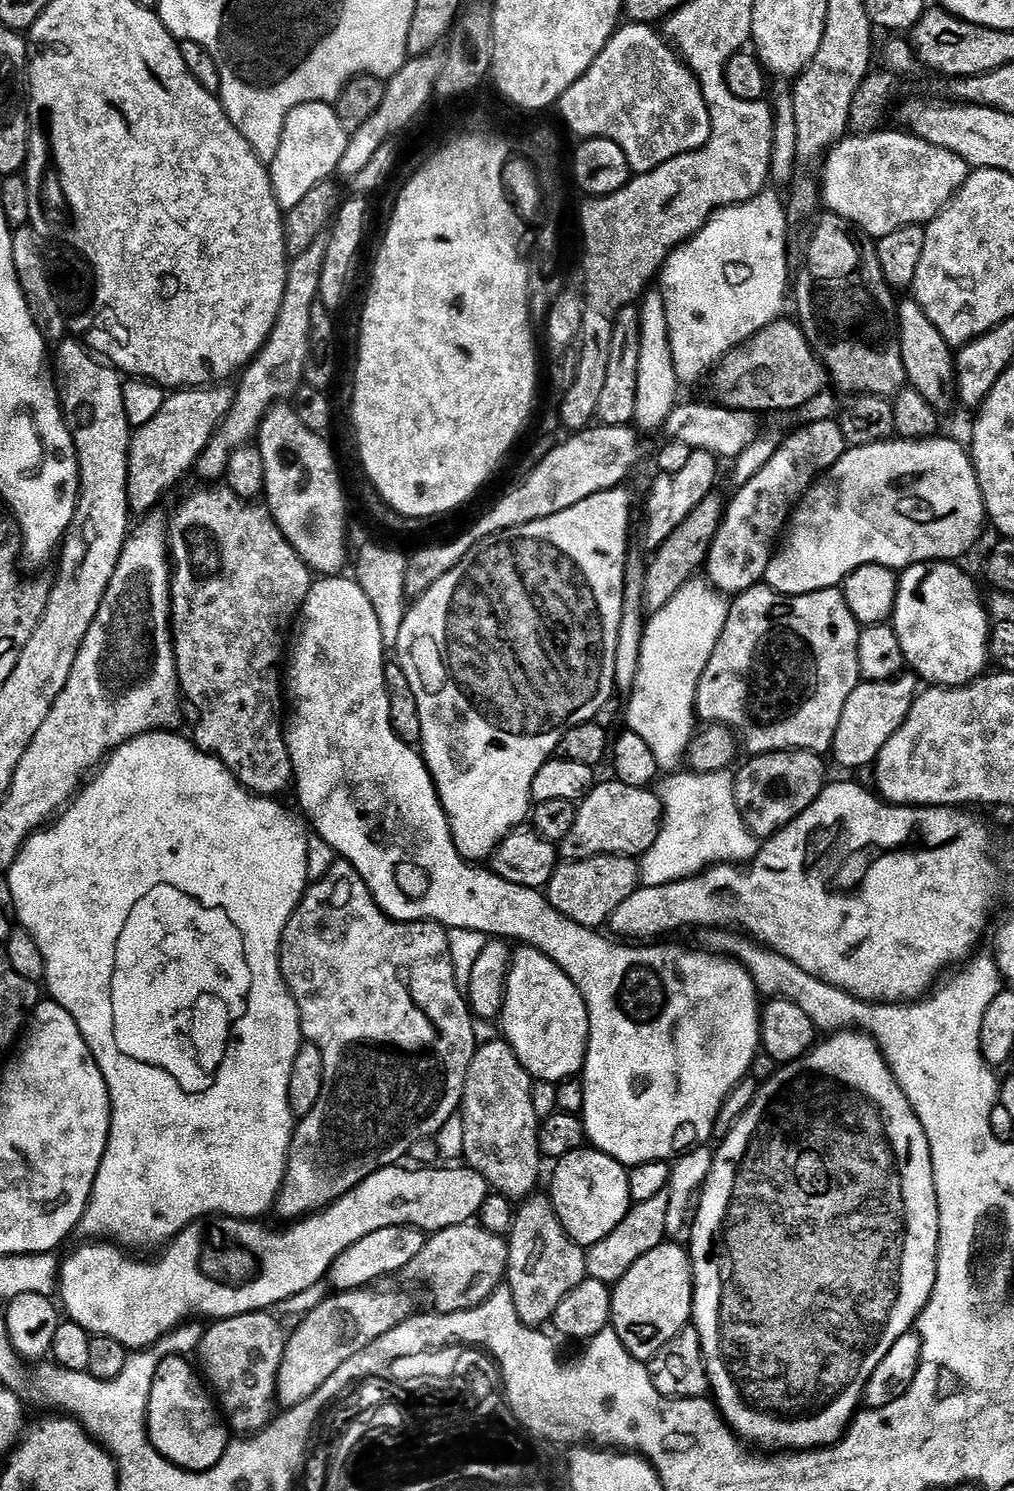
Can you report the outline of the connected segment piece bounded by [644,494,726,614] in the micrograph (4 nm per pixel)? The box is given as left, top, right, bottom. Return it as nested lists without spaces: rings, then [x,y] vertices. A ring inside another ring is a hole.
[[[719,494],[707,496],[672,534],[662,541],[659,548],[651,553],[646,564],[644,579],[644,611],[651,614],[662,610],[666,602],[682,590],[682,586],[693,579],[696,571],[705,567],[712,539],[718,534],[720,522],[726,511],[725,497]]]

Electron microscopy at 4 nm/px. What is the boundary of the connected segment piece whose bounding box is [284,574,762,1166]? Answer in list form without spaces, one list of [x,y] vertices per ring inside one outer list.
[[[341,574],[341,575],[339,575],[339,576],[330,576],[330,577],[327,577],[327,578],[320,578],[320,579],[317,579],[317,580],[316,580],[316,581],[315,581],[315,583],[313,583],[313,585],[312,585],[312,589],[311,589],[311,590],[310,590],[310,591],[309,591],[309,592],[308,592],[308,597],[307,597],[307,598],[306,598],[306,602],[305,602],[305,603],[304,603],[304,606],[303,606],[303,609],[302,609],[302,619],[301,619],[301,620],[300,620],[300,621],[299,621],[299,624],[300,624],[300,623],[301,623],[301,624],[300,624],[300,633],[298,633],[298,634],[297,634],[297,636],[296,636],[296,641],[294,641],[294,642],[293,642],[293,644],[292,644],[292,641],[291,641],[291,644],[290,644],[290,651],[289,651],[289,652],[288,652],[288,653],[287,653],[287,656],[286,656],[286,696],[287,696],[287,699],[288,699],[288,701],[287,701],[287,704],[286,704],[286,708],[287,708],[287,711],[288,711],[288,712],[289,712],[289,713],[290,713],[290,719],[289,719],[289,720],[288,720],[288,721],[287,721],[287,724],[286,724],[286,731],[285,731],[285,733],[284,733],[284,741],[285,741],[285,742],[286,742],[286,743],[287,743],[287,744],[288,744],[288,753],[289,753],[289,754],[290,754],[290,758],[291,758],[291,759],[292,759],[292,775],[293,775],[293,777],[294,777],[294,792],[295,792],[295,788],[296,788],[296,792],[297,792],[297,794],[298,794],[298,795],[300,795],[300,804],[301,804],[301,806],[302,806],[302,807],[304,807],[304,812],[305,812],[305,814],[306,814],[306,815],[308,815],[308,820],[309,820],[309,821],[308,821],[308,820],[307,820],[307,823],[308,823],[308,824],[309,824],[309,825],[310,825],[310,828],[311,828],[311,824],[310,824],[310,823],[312,823],[312,828],[313,828],[313,830],[314,830],[314,831],[316,831],[316,832],[317,832],[317,834],[318,834],[318,835],[320,835],[320,836],[321,836],[321,838],[322,838],[322,839],[324,839],[324,840],[325,840],[325,842],[326,842],[326,843],[328,843],[328,844],[329,844],[329,846],[330,846],[330,847],[332,847],[332,848],[333,848],[333,850],[334,850],[334,851],[336,851],[336,852],[337,852],[337,853],[336,853],[336,854],[335,854],[335,855],[336,855],[336,856],[337,856],[337,857],[339,857],[339,859],[341,859],[341,860],[348,860],[348,861],[349,861],[349,862],[350,862],[350,866],[354,866],[354,870],[358,870],[358,874],[359,874],[359,875],[360,875],[360,877],[361,877],[361,878],[362,878],[362,882],[366,882],[366,886],[367,886],[367,887],[368,887],[368,889],[369,889],[369,890],[370,890],[370,894],[371,894],[371,895],[372,895],[372,897],[373,897],[373,898],[374,898],[374,902],[375,902],[375,903],[376,903],[376,904],[377,904],[377,906],[378,906],[378,907],[379,907],[379,908],[380,908],[380,909],[381,909],[381,910],[383,910],[383,912],[384,912],[384,913],[386,913],[386,915],[387,915],[387,916],[389,916],[389,917],[390,917],[390,919],[392,919],[392,920],[435,920],[435,921],[436,921],[436,923],[438,923],[438,924],[442,924],[442,925],[444,925],[444,927],[445,927],[445,928],[447,928],[447,929],[460,929],[460,930],[462,930],[462,931],[481,931],[481,932],[482,932],[482,933],[484,933],[484,934],[485,934],[485,935],[486,935],[486,937],[489,937],[489,938],[511,938],[511,939],[512,939],[512,940],[513,940],[513,941],[515,941],[515,940],[514,940],[514,939],[516,939],[516,940],[521,940],[521,941],[520,941],[520,942],[519,942],[519,943],[520,943],[520,944],[521,944],[521,945],[524,945],[524,946],[527,946],[527,947],[530,947],[530,948],[537,948],[537,949],[538,949],[538,951],[539,951],[539,952],[541,952],[541,953],[542,953],[542,954],[546,954],[546,955],[547,955],[547,956],[549,956],[549,958],[550,958],[550,959],[552,959],[552,961],[553,961],[553,962],[554,962],[554,963],[555,963],[555,964],[557,964],[557,965],[558,965],[558,966],[559,966],[559,967],[560,967],[560,968],[561,968],[561,969],[562,969],[562,970],[563,970],[563,971],[564,971],[564,972],[565,972],[565,973],[566,973],[566,974],[567,974],[567,976],[568,976],[568,977],[569,977],[569,978],[570,978],[570,982],[574,982],[574,986],[578,986],[578,990],[579,990],[579,991],[580,991],[580,993],[581,993],[581,994],[582,994],[582,998],[583,998],[583,999],[584,999],[584,1001],[585,1001],[585,1002],[586,1002],[586,1006],[587,1006],[587,1007],[588,1007],[588,1017],[589,1017],[589,1018],[590,1018],[590,1034],[589,1034],[589,1035],[588,1035],[588,1053],[587,1053],[587,1054],[586,1054],[586,1058],[585,1058],[585,1059],[584,1059],[584,1071],[583,1071],[583,1073],[582,1073],[582,1081],[583,1081],[583,1080],[584,1080],[584,1112],[583,1112],[583,1111],[582,1111],[582,1119],[583,1119],[583,1122],[584,1122],[584,1131],[585,1131],[585,1133],[586,1133],[586,1136],[587,1136],[587,1139],[588,1139],[588,1140],[589,1140],[589,1141],[590,1141],[590,1144],[591,1144],[591,1147],[593,1147],[593,1148],[595,1148],[595,1149],[596,1149],[596,1151],[598,1151],[598,1152],[604,1152],[604,1153],[606,1153],[606,1154],[607,1154],[607,1156],[609,1156],[609,1157],[610,1157],[610,1158],[614,1158],[614,1159],[615,1159],[615,1160],[617,1160],[617,1161],[618,1161],[618,1163],[620,1163],[620,1164],[622,1164],[622,1165],[625,1165],[625,1166],[633,1166],[633,1165],[632,1165],[632,1164],[636,1164],[636,1165],[635,1165],[635,1166],[643,1166],[643,1165],[645,1165],[645,1164],[654,1164],[654,1163],[657,1163],[657,1162],[668,1162],[668,1161],[671,1161],[671,1159],[670,1159],[670,1158],[671,1158],[671,1156],[676,1156],[676,1155],[678,1155],[678,1154],[679,1154],[679,1152],[684,1152],[684,1151],[686,1151],[686,1150],[687,1150],[687,1148],[692,1148],[692,1147],[694,1147],[694,1146],[695,1146],[695,1144],[704,1144],[704,1143],[706,1143],[706,1142],[707,1142],[707,1140],[708,1140],[708,1139],[710,1139],[710,1138],[711,1138],[711,1136],[712,1136],[712,1131],[714,1131],[714,1130],[715,1130],[715,1128],[716,1128],[716,1119],[718,1119],[718,1118],[719,1118],[719,1116],[720,1116],[720,1107],[722,1107],[722,1106],[723,1106],[723,1104],[724,1104],[724,1103],[726,1103],[726,1102],[727,1102],[727,1100],[728,1100],[728,1095],[730,1095],[730,1094],[731,1094],[731,1092],[732,1092],[732,1091],[734,1091],[734,1090],[735,1090],[735,1088],[736,1088],[736,1087],[738,1087],[738,1086],[739,1086],[739,1084],[740,1084],[740,1079],[742,1079],[742,1078],[743,1078],[743,1076],[744,1076],[744,1075],[746,1075],[746,1074],[747,1074],[747,1072],[748,1072],[748,1071],[750,1071],[750,1070],[751,1070],[751,1068],[752,1068],[752,1063],[754,1063],[754,1062],[755,1062],[755,1060],[756,1060],[756,1051],[757,1051],[757,1052],[758,1052],[758,1053],[759,1053],[759,1052],[760,1052],[760,1051],[761,1051],[761,1048],[762,1048],[762,1045],[761,1045],[761,1043],[760,1043],[760,1017],[761,1017],[761,1015],[762,1015],[762,1004],[761,1004],[761,1001],[759,1001],[759,1002],[758,1002],[758,1001],[756,1001],[756,999],[758,999],[758,993],[757,993],[757,990],[756,990],[756,984],[755,984],[755,982],[754,982],[754,981],[752,981],[752,976],[751,976],[751,975],[750,975],[750,974],[749,974],[749,973],[748,973],[748,971],[747,971],[747,970],[746,970],[746,969],[744,969],[744,965],[743,965],[743,964],[741,964],[741,963],[740,963],[740,961],[739,961],[739,960],[737,960],[737,959],[735,959],[735,958],[733,958],[733,957],[732,957],[732,956],[731,956],[731,955],[728,955],[728,954],[722,954],[722,956],[715,956],[715,954],[714,954],[714,953],[712,953],[712,952],[695,952],[695,950],[694,950],[694,949],[692,949],[692,948],[679,948],[679,946],[678,946],[678,945],[676,945],[676,944],[660,944],[660,943],[664,943],[664,942],[652,942],[652,943],[649,943],[649,944],[648,944],[648,945],[647,945],[647,946],[633,946],[633,945],[632,945],[632,944],[631,944],[631,943],[628,943],[628,942],[617,942],[617,941],[616,941],[616,940],[615,940],[615,939],[612,939],[612,940],[613,940],[613,941],[612,941],[612,940],[607,940],[607,938],[606,938],[606,937],[604,937],[604,936],[599,936],[599,935],[600,935],[600,934],[601,934],[601,933],[600,933],[600,932],[599,932],[599,931],[596,931],[596,930],[593,930],[593,929],[590,929],[590,928],[587,928],[587,927],[586,927],[586,926],[582,926],[582,925],[581,925],[581,924],[579,924],[579,923],[578,923],[578,922],[574,922],[574,921],[573,921],[573,920],[571,920],[571,919],[570,919],[570,918],[566,918],[566,917],[565,917],[565,916],[564,916],[564,915],[563,915],[563,914],[561,914],[561,913],[560,913],[560,912],[559,912],[559,911],[558,911],[558,910],[554,910],[554,906],[553,906],[553,905],[552,905],[552,903],[550,903],[550,901],[548,901],[548,897],[547,897],[547,895],[545,895],[545,893],[544,893],[544,892],[543,892],[543,891],[541,891],[541,889],[538,889],[538,888],[527,888],[527,887],[526,887],[526,886],[518,886],[518,885],[517,885],[517,884],[515,884],[515,883],[514,883],[514,882],[506,882],[506,878],[502,878],[502,877],[501,877],[501,876],[498,876],[498,875],[496,875],[496,873],[495,873],[495,872],[493,872],[493,871],[491,871],[491,870],[489,870],[489,869],[488,869],[488,868],[487,868],[487,867],[484,867],[484,866],[473,866],[473,865],[472,865],[472,864],[471,864],[471,863],[469,863],[469,861],[467,861],[467,860],[465,860],[465,859],[464,859],[464,857],[463,857],[463,856],[461,856],[461,854],[460,854],[460,851],[458,851],[458,849],[456,849],[456,846],[455,846],[455,844],[453,844],[453,843],[452,843],[452,831],[451,831],[451,830],[450,830],[450,826],[449,826],[449,825],[448,825],[448,815],[446,815],[446,814],[445,814],[445,813],[444,813],[444,807],[443,807],[443,806],[442,806],[442,805],[440,805],[440,796],[439,796],[439,794],[438,794],[438,793],[436,793],[436,783],[435,783],[435,782],[433,782],[433,781],[432,781],[432,776],[431,776],[431,775],[430,775],[430,774],[429,774],[429,773],[428,773],[428,765],[427,765],[427,764],[425,764],[425,763],[424,763],[424,758],[423,758],[423,755],[421,755],[421,753],[420,753],[420,752],[419,752],[419,751],[417,751],[417,749],[416,749],[416,752],[415,752],[415,750],[414,750],[414,749],[412,749],[412,748],[411,748],[411,746],[410,746],[410,745],[408,745],[408,744],[403,744],[403,742],[402,742],[402,741],[400,741],[400,740],[399,740],[399,738],[398,738],[398,737],[396,737],[396,732],[395,732],[395,730],[394,730],[394,729],[392,729],[392,700],[391,700],[391,698],[390,698],[390,697],[388,697],[388,684],[387,684],[387,682],[386,682],[386,681],[384,681],[384,655],[386,655],[386,649],[385,649],[385,647],[384,647],[384,643],[383,643],[383,642],[382,642],[382,630],[378,630],[378,617],[376,617],[376,616],[375,616],[375,614],[374,614],[374,606],[370,606],[370,598],[366,598],[366,594],[365,594],[365,593],[364,593],[364,591],[363,591],[363,590],[362,590],[362,586],[361,586],[361,585],[360,585],[360,584],[357,584],[357,583],[356,583],[356,581],[355,581],[355,579],[352,579],[352,578],[349,578],[349,577],[348,577],[348,580],[347,580],[347,578],[346,578],[346,577],[347,577],[347,575],[344,575],[344,574]]]

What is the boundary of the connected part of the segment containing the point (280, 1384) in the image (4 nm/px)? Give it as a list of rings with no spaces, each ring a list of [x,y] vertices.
[[[365,1286],[355,1292],[336,1292],[329,1300],[314,1305],[305,1314],[304,1321],[293,1332],[291,1329],[275,1375],[274,1400],[277,1405],[281,1404],[281,1409],[298,1406],[310,1398],[338,1366],[408,1319],[410,1309],[402,1297],[394,1292],[372,1291],[376,1290]]]

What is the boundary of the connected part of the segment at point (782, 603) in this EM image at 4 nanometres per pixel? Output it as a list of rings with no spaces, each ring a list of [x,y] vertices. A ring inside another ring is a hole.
[[[757,586],[757,587],[755,587],[755,588],[747,588],[747,589],[746,589],[746,590],[745,590],[745,591],[744,591],[744,592],[741,592],[741,593],[739,593],[739,595],[737,595],[737,596],[736,596],[736,597],[735,597],[735,599],[733,599],[733,600],[732,600],[732,601],[731,601],[731,603],[729,603],[729,605],[728,605],[728,617],[727,617],[727,618],[726,618],[726,626],[725,626],[725,627],[724,627],[724,629],[723,629],[723,630],[722,630],[722,638],[718,638],[718,642],[717,642],[717,643],[716,643],[716,645],[715,645],[715,646],[714,646],[714,654],[710,654],[710,662],[706,662],[706,670],[705,670],[705,671],[704,671],[704,673],[703,673],[703,674],[702,674],[702,678],[701,678],[701,679],[700,679],[700,681],[699,681],[699,682],[698,682],[698,690],[697,690],[697,691],[696,691],[696,714],[697,714],[697,717],[699,717],[699,719],[700,719],[700,720],[701,720],[701,721],[704,721],[704,722],[711,722],[711,723],[714,723],[714,724],[722,724],[722,725],[727,725],[727,726],[728,726],[728,727],[729,727],[729,728],[731,728],[731,729],[733,729],[733,730],[735,730],[735,731],[736,731],[736,732],[737,732],[737,733],[739,733],[739,735],[740,735],[740,736],[741,736],[741,737],[742,737],[742,740],[743,740],[743,743],[744,743],[744,744],[745,744],[745,742],[746,742],[746,743],[748,743],[748,748],[749,748],[749,750],[750,750],[750,751],[749,751],[749,753],[752,753],[752,754],[759,754],[759,753],[761,753],[761,752],[790,752],[790,751],[793,751],[793,750],[799,750],[799,751],[802,751],[802,752],[814,752],[814,753],[817,753],[817,754],[824,754],[824,753],[827,753],[827,752],[828,752],[828,751],[829,751],[829,749],[831,749],[831,746],[832,746],[832,739],[833,739],[833,738],[834,738],[834,734],[835,734],[835,733],[836,733],[836,731],[837,731],[837,730],[838,730],[838,722],[839,722],[839,721],[840,721],[840,719],[841,719],[841,718],[842,718],[842,710],[843,710],[843,709],[844,709],[844,707],[845,707],[845,706],[846,706],[846,698],[850,698],[850,694],[854,694],[854,690],[855,690],[855,689],[856,689],[856,687],[858,687],[858,685],[859,685],[859,684],[861,684],[861,683],[862,683],[862,677],[861,677],[861,674],[860,674],[860,667],[859,667],[859,666],[858,666],[858,638],[859,638],[859,637],[860,637],[860,629],[861,629],[861,627],[862,627],[862,625],[860,625],[860,623],[859,623],[859,622],[857,622],[857,620],[856,620],[856,619],[855,619],[855,618],[854,618],[854,614],[850,614],[850,606],[846,606],[846,598],[845,598],[845,597],[844,597],[844,593],[843,593],[843,591],[841,591],[841,589],[840,589],[840,588],[839,588],[839,587],[835,587],[835,588],[827,588],[827,589],[826,589],[826,590],[818,590],[818,591],[817,591],[817,592],[811,592],[811,593],[810,593],[810,594],[802,594],[802,595],[801,595],[801,596],[784,596],[784,595],[783,595],[783,594],[782,594],[782,593],[780,593],[780,592],[776,592],[776,591],[774,591],[774,589],[773,589],[773,588],[770,588],[770,587],[767,587],[767,586]],[[776,644],[777,644],[777,646],[778,646],[778,647],[780,647],[780,648],[784,648],[784,647],[786,647],[786,646],[787,646],[787,644],[788,644],[788,649],[786,649],[786,650],[785,650],[785,652],[776,652]]]

